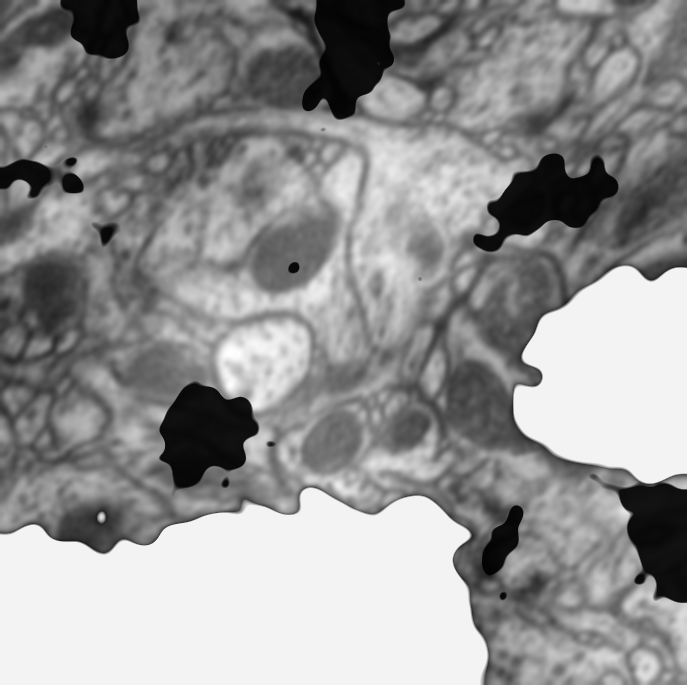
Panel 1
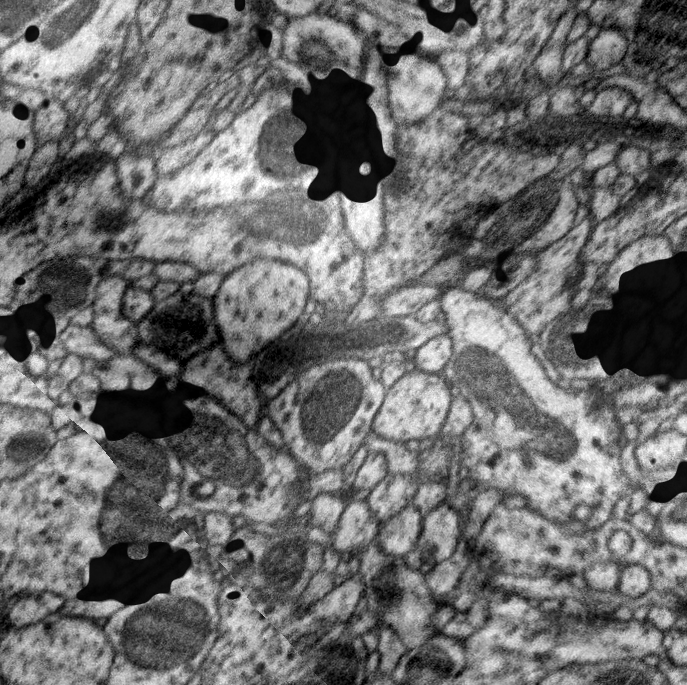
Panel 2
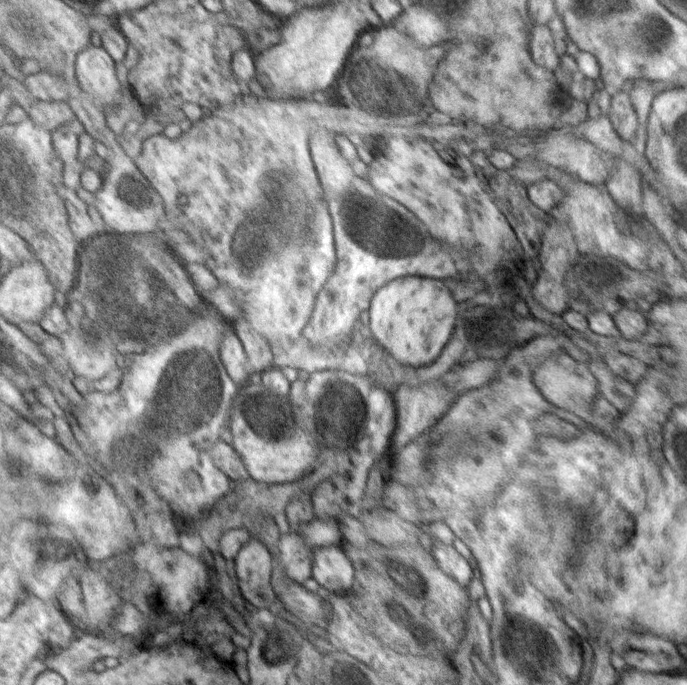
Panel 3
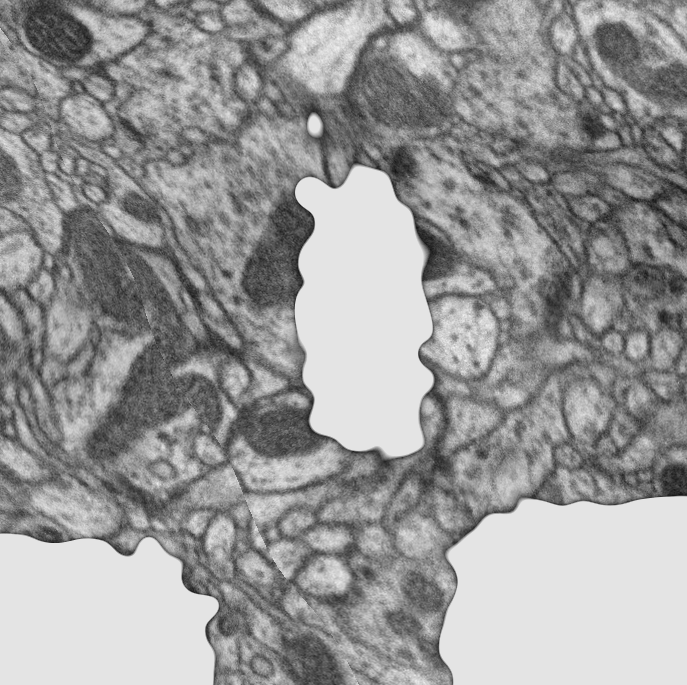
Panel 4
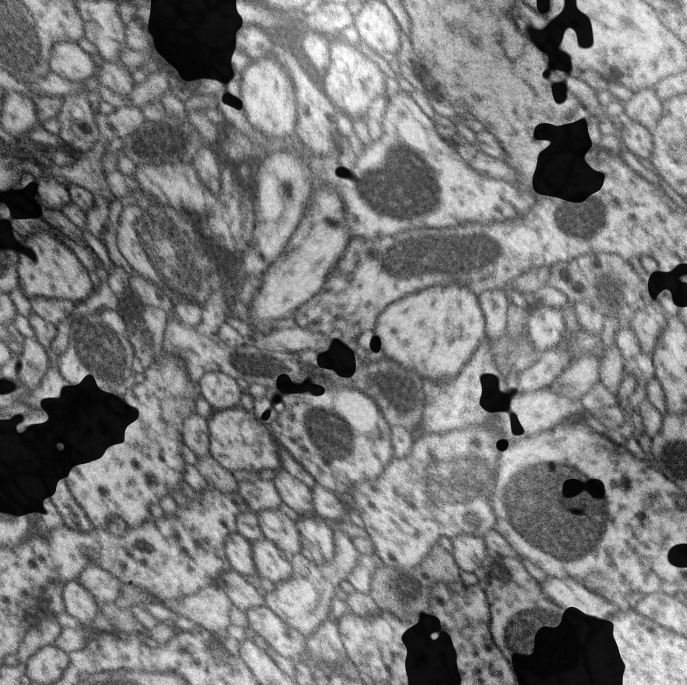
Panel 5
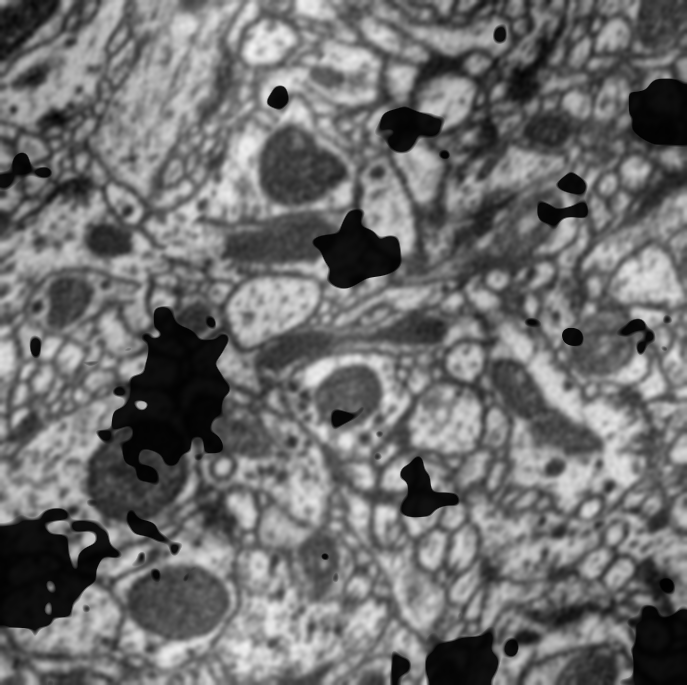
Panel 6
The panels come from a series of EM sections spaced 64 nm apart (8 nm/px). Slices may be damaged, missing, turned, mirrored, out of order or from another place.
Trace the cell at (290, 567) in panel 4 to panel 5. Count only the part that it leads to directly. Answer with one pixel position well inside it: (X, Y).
(272, 562)

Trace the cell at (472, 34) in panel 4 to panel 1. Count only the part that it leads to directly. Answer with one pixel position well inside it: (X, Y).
(250, 3)

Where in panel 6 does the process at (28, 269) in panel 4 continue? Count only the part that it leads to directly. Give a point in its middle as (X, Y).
(651, 277)

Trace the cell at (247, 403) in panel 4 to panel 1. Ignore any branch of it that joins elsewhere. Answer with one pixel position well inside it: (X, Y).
(415, 354)

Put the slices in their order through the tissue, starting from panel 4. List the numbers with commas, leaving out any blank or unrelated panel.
4, 3, 1, 2, 6, 5

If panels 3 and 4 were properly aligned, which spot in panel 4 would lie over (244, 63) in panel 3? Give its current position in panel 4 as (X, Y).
(249, 77)

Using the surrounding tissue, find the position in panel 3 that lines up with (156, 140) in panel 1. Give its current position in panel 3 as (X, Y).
(502, 139)

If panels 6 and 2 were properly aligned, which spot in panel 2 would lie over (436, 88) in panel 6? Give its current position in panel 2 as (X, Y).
(409, 77)

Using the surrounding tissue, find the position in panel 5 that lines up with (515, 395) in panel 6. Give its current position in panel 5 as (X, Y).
(181, 410)

